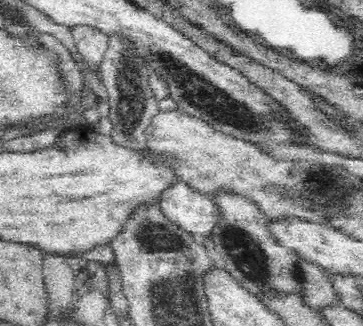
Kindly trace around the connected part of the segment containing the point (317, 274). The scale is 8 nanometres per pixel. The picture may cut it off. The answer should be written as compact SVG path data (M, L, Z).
M297 257L295 260L295 279L299 281L299 292L303 303L317 310L327 304L338 304L329 274L309 261Z

